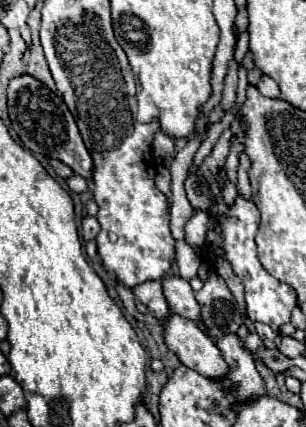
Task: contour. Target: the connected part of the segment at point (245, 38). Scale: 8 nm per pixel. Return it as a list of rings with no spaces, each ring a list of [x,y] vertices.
[[[246,30],[245,32],[241,33],[238,37],[236,49],[234,52],[234,58],[237,64],[240,66],[245,54],[249,51],[249,33]]]

